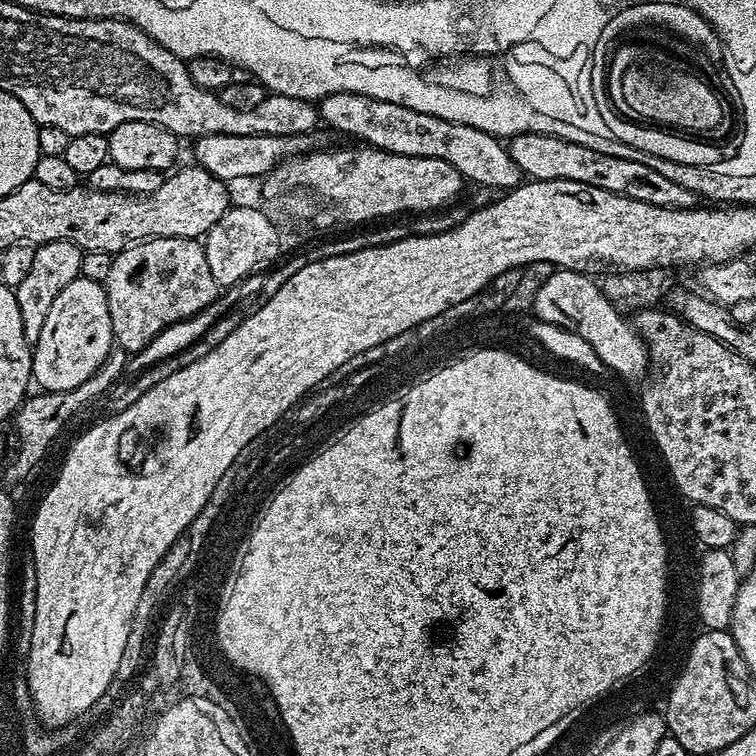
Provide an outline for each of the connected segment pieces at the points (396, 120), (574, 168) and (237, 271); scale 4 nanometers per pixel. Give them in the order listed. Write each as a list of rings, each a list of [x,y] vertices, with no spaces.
[[[339,92],[319,101],[318,107],[321,121],[331,131],[336,130],[358,138],[360,140],[357,141],[369,147],[406,154],[407,157],[442,158],[471,183],[474,181],[484,186],[502,186],[501,188],[513,185],[514,165],[507,147],[497,137],[486,134],[485,131],[449,122],[432,114],[423,114],[394,102],[372,99],[369,95]]]
[[[524,131],[524,164],[519,171],[533,180],[586,182],[586,186],[625,195],[626,198],[638,199],[653,206],[694,208],[698,204],[695,192],[674,182],[674,178],[666,178],[666,174],[658,174],[654,166],[630,162],[630,158],[618,158],[614,154],[602,154],[598,150],[590,150],[590,146],[582,146],[545,132]]]
[[[229,207],[228,212],[222,214],[218,222],[214,222],[214,226],[202,240],[206,260],[210,262],[210,274],[214,274],[217,285],[236,285],[253,273],[267,269],[272,264],[271,260],[280,252],[279,230],[281,231],[277,221],[273,220],[263,207]]]

